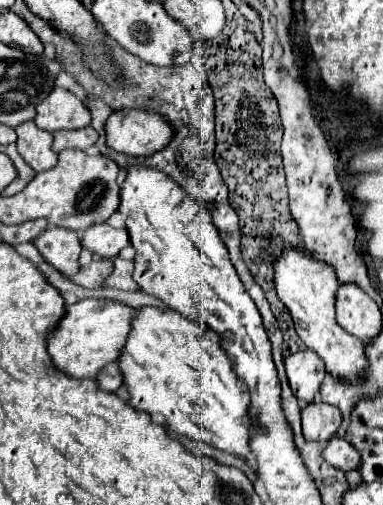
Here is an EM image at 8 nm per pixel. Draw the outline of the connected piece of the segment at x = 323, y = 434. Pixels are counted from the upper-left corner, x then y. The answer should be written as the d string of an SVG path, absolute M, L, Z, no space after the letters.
M327 403L307 405L301 411L303 417L303 435L307 441L327 443L335 437L337 429L341 427L341 411Z

